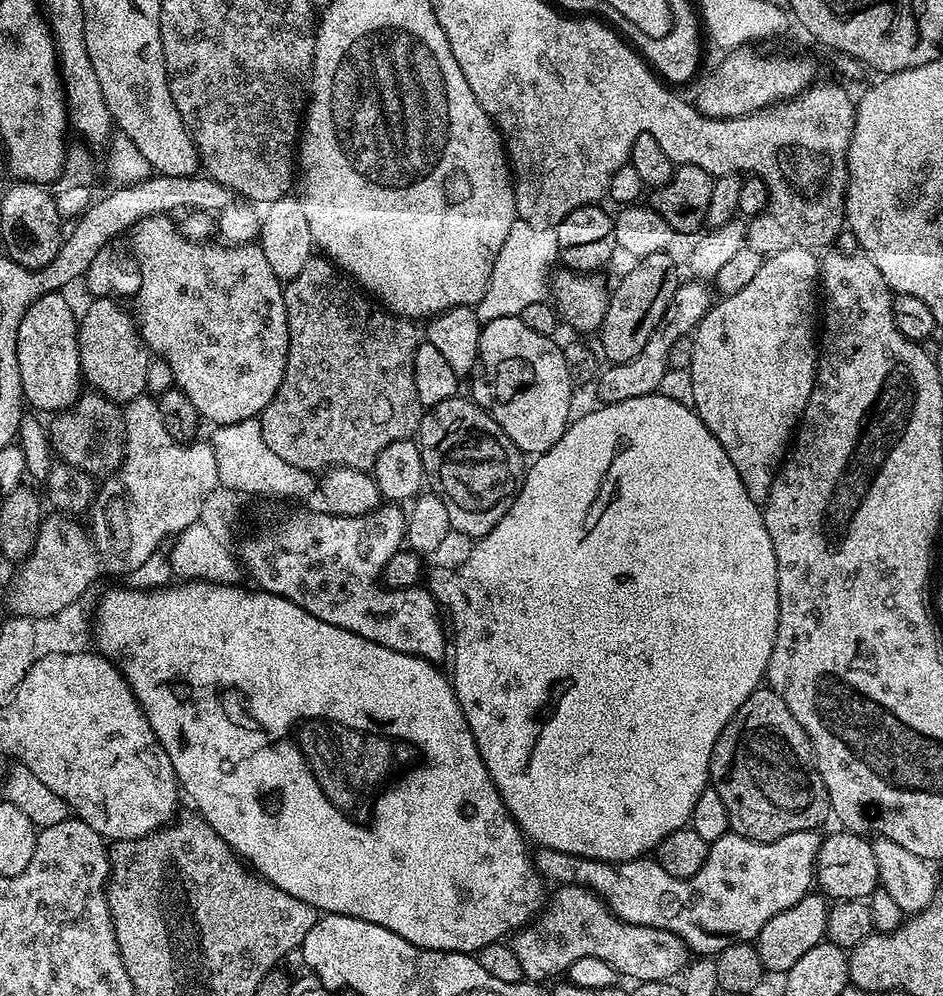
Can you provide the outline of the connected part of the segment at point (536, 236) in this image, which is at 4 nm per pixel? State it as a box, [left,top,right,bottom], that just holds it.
[474,218,559,325]

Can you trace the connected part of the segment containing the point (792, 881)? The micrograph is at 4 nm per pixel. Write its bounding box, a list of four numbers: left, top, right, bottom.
[534,830,821,958]

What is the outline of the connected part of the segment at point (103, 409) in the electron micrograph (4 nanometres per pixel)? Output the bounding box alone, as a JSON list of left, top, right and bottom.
[50,394,124,478]

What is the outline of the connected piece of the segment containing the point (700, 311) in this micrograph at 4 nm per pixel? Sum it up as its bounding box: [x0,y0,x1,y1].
[594,278,714,404]

